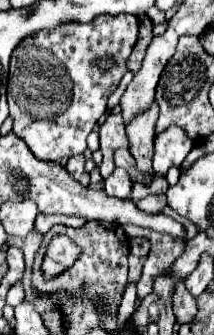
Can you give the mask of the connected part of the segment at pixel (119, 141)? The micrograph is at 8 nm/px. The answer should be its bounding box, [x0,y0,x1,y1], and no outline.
[98,114,128,178]

